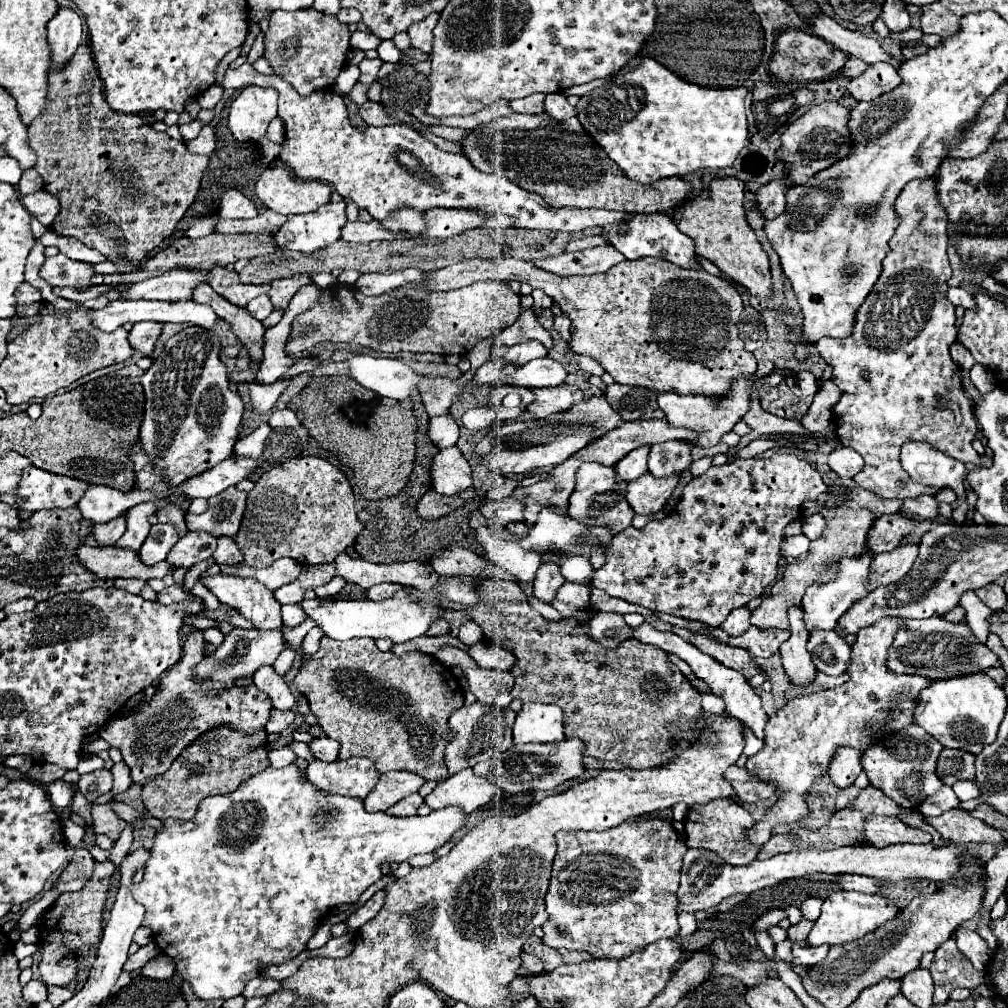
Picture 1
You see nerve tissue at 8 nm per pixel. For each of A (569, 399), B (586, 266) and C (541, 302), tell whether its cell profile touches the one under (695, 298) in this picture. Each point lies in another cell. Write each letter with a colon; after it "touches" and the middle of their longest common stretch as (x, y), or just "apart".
A: apart
B: touches (572, 275)
C: touches (546, 294)

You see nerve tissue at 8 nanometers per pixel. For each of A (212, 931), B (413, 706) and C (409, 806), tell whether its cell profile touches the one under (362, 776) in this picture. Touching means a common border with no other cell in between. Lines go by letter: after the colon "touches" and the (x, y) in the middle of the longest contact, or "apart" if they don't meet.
A: touches (329, 794)
B: touches (363, 756)
C: apart

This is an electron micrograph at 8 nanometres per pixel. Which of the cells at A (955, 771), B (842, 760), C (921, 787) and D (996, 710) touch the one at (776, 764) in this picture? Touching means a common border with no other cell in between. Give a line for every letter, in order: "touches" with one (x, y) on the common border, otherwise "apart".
A: apart
B: touches (837, 749)
C: touches (886, 735)
D: touches (916, 701)

